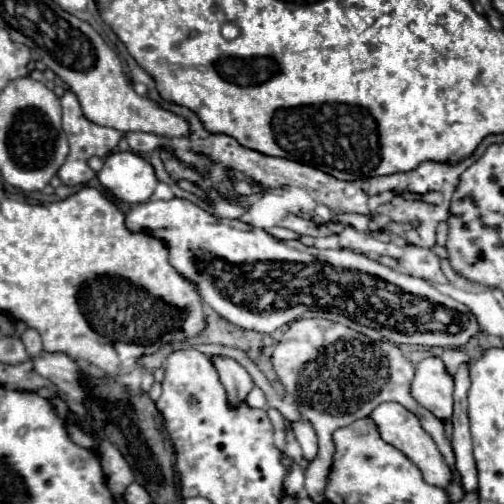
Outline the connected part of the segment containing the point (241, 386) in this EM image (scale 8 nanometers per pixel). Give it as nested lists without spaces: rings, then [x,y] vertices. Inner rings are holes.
[[[212,356],[212,364],[216,366],[216,370],[220,374],[220,382],[224,384],[224,388],[228,392],[228,400],[232,404],[242,402],[254,386],[250,374],[238,362],[234,362],[232,358]]]

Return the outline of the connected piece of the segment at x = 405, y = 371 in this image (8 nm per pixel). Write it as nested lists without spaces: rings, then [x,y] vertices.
[[[304,318],[292,322],[282,334],[280,342],[274,348],[272,364],[280,382],[286,386],[286,392],[296,398],[302,418],[310,420],[318,434],[320,452],[306,470],[306,494],[324,494],[326,474],[330,470],[334,454],[332,432],[340,426],[352,424],[354,420],[368,416],[382,402],[398,402],[420,418],[424,430],[434,438],[444,460],[452,466],[452,482],[446,488],[450,502],[460,502],[464,498],[458,472],[454,470],[454,450],[450,446],[448,436],[444,434],[444,422],[434,418],[410,396],[414,364],[402,354],[396,344],[382,340],[372,344],[368,336],[354,332],[344,324],[336,324],[332,320],[322,318]]]

